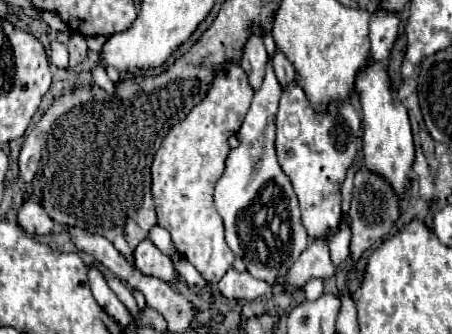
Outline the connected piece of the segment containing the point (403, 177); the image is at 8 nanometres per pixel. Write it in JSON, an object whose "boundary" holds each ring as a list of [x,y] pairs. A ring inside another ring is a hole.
{"boundary":[[[371,63],[365,71],[361,71],[357,77],[355,89],[363,107],[365,167],[373,173],[379,173],[379,177],[383,177],[395,189],[395,193],[401,195],[405,189],[411,187],[407,173],[411,171],[411,165],[415,161],[415,145],[413,145],[407,109],[399,99],[395,99],[389,93],[389,77],[387,77],[387,71],[381,67],[381,63]]]}

